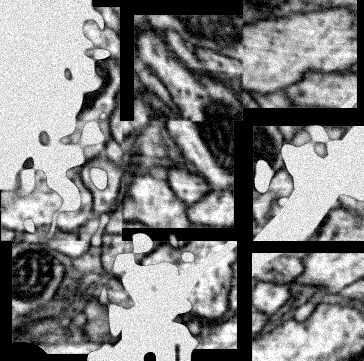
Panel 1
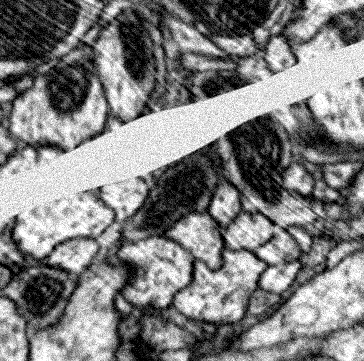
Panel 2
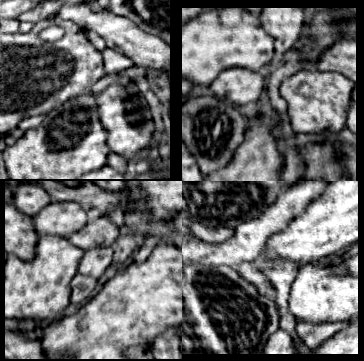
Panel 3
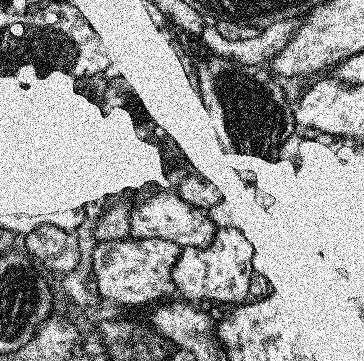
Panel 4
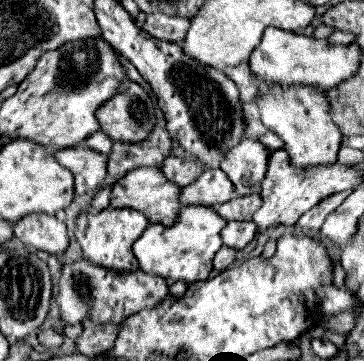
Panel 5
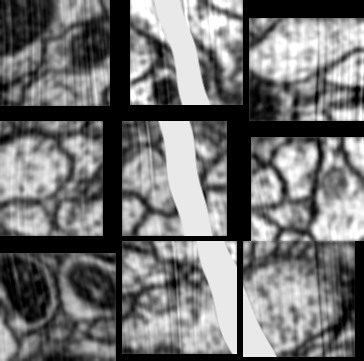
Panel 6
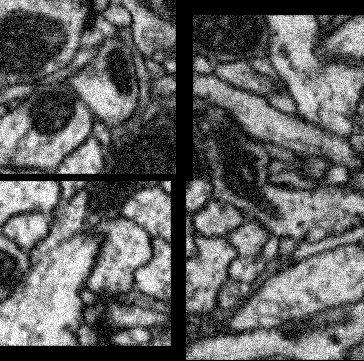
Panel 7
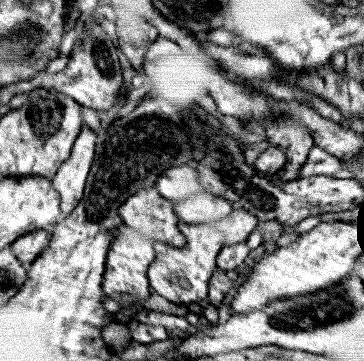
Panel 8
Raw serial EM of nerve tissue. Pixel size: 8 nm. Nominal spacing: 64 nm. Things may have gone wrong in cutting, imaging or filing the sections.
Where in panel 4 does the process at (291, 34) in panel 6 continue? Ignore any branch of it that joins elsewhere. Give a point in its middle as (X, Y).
(344, 27)

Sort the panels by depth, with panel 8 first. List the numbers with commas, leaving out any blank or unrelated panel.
8, 7, 2, 3, 4, 1, 5, 6

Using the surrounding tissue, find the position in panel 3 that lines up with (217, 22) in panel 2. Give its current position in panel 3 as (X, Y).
(201, 212)

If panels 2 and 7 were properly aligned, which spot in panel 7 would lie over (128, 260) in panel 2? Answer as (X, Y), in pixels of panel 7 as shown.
(82, 244)

